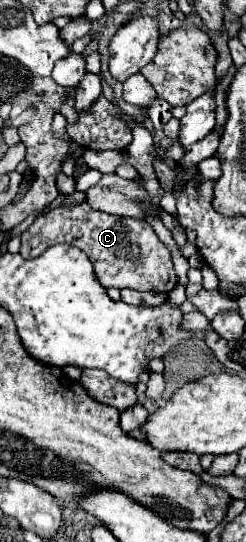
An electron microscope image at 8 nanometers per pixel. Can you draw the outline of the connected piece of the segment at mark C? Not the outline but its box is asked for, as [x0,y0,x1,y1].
[19,203,175,293]

